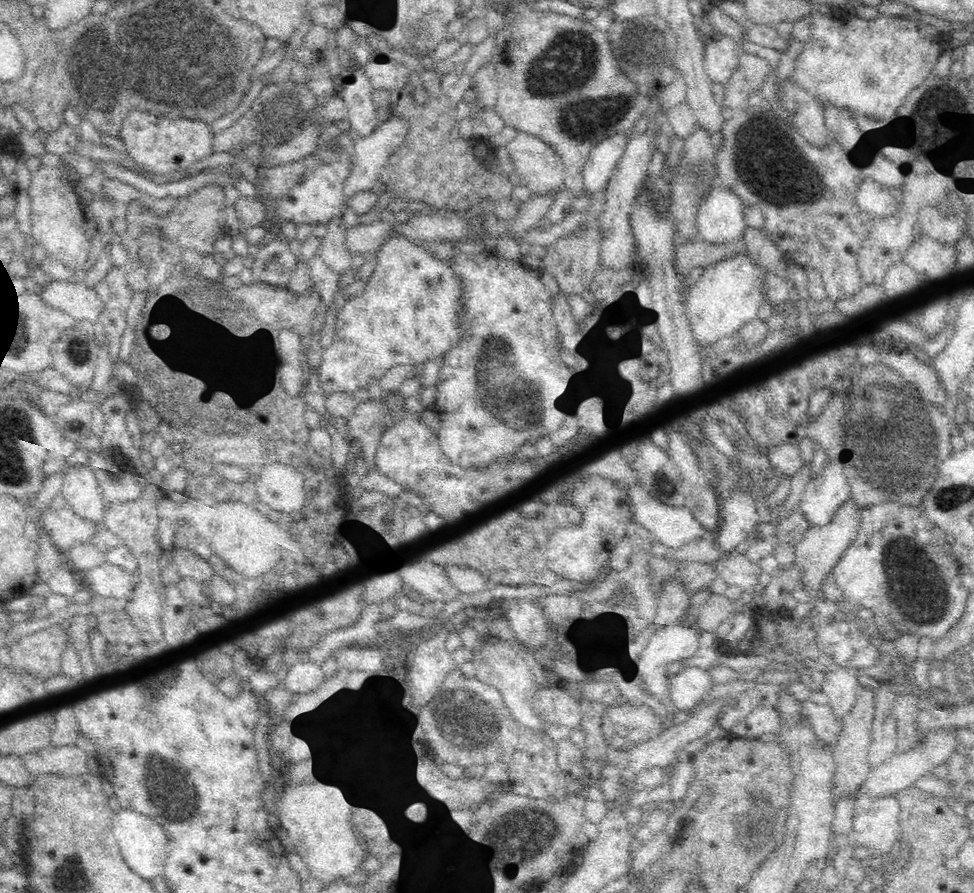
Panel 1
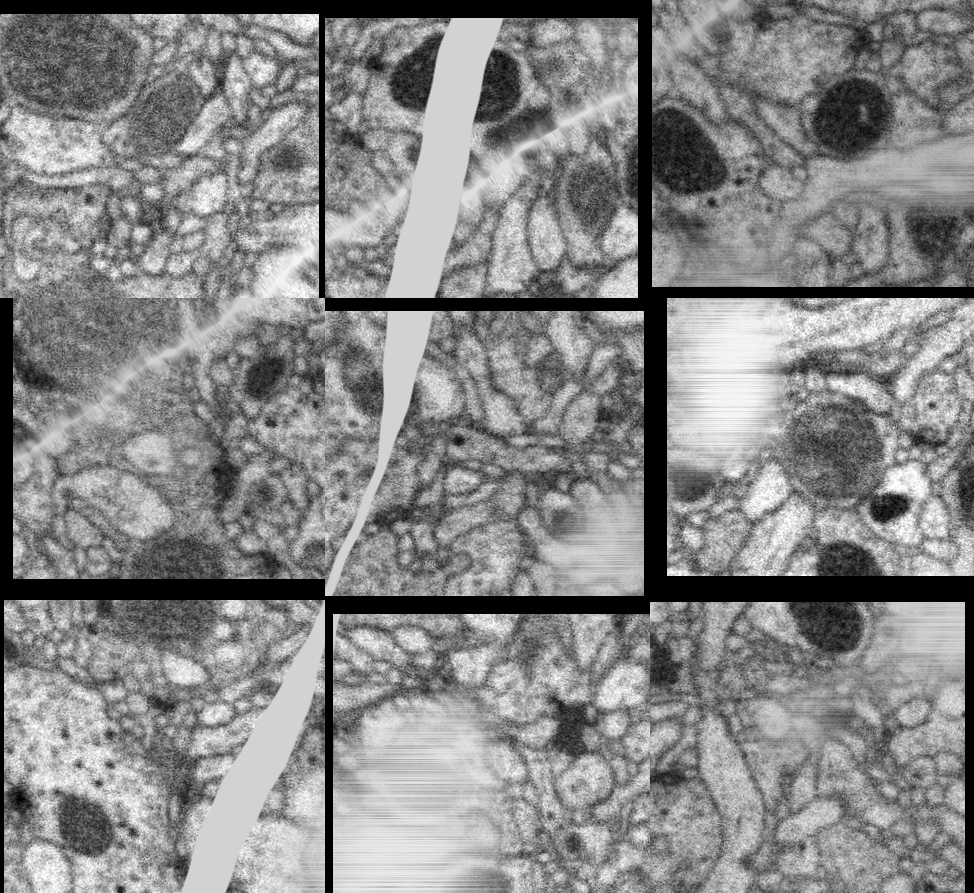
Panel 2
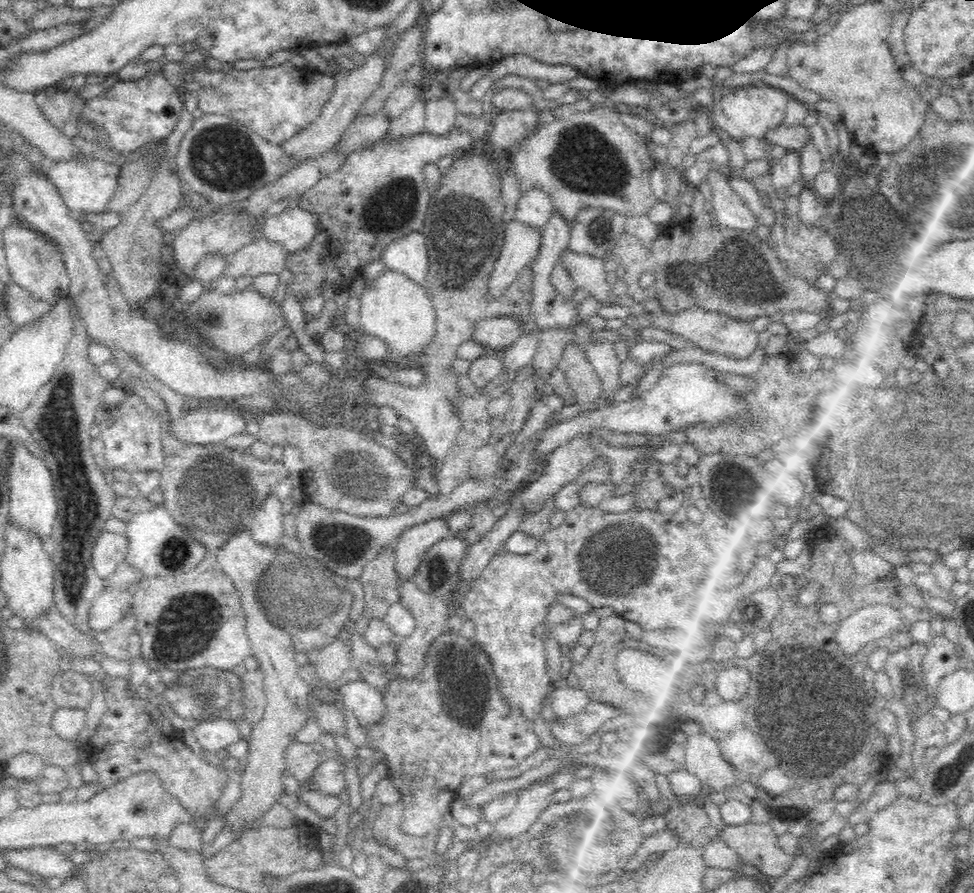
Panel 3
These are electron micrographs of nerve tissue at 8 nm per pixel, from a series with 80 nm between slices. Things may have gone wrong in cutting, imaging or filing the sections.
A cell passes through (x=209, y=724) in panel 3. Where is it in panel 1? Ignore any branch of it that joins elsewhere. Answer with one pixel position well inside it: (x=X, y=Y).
(x=842, y=686)

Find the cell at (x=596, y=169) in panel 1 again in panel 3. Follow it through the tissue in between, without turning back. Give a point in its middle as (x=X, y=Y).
(x=534, y=208)

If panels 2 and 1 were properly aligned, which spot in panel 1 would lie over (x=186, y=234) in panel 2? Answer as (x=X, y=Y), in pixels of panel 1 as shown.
(x=307, y=239)

